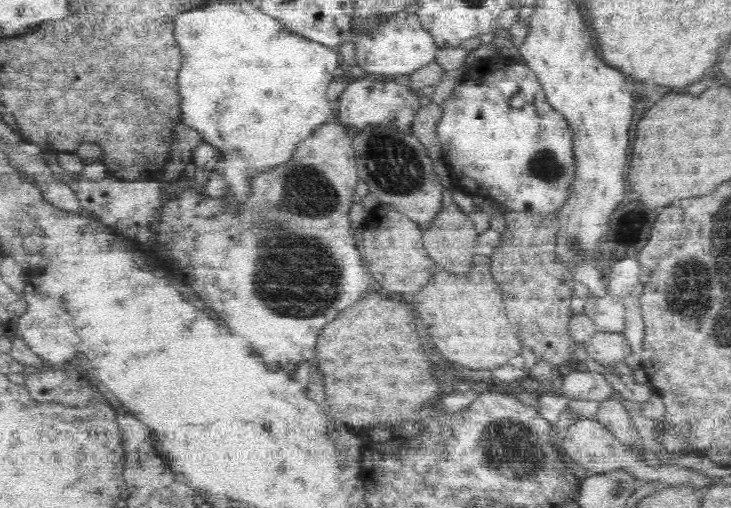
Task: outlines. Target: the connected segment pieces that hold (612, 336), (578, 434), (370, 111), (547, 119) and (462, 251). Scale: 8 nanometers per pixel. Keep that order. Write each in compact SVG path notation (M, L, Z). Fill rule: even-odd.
M599 330L585 343L588 357L604 367L612 367L632 354L630 345L622 332L600 332Z
M594 418L575 419L573 424L566 430L566 437L563 439L563 448L569 462L574 467L585 468L589 474L604 474L614 470L625 470L634 479L642 481L654 480L662 487L680 487L680 468L660 468L650 466L635 452L622 445L608 430L599 424Z
M365 75L349 83L339 96L334 120L358 132L373 126L391 126L406 130L411 126L416 113L422 108L419 98L414 90L401 85L397 79L386 82Z
M498 64L496 68L478 70L478 80L466 80L460 83L441 104L442 116L437 126L437 138L443 148L442 158L455 182L455 187L472 195L482 195L490 200L501 202L507 211L530 212L541 216L552 216L566 202L571 195L572 180L575 179L575 160L572 152L572 131L567 120L546 100L542 85L534 72L524 64ZM514 96L522 96L522 108L514 108L510 100Z
M448 193L444 196L444 206L440 213L428 228L423 232L423 247L426 249L428 256L434 259L437 266L442 266L446 272L468 272L472 268L472 256L474 256L474 246L476 246L476 233L474 225L470 218L464 214L455 203L451 203Z

